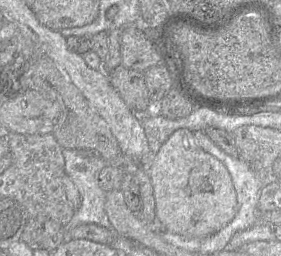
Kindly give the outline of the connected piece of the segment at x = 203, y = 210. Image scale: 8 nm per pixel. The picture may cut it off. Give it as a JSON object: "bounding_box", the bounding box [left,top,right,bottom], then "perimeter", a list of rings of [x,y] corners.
{"bounding_box":[150,128,237,238],"perimeter":[[[180,128],[174,131],[159,151],[151,156],[150,178],[155,198],[155,226],[158,230],[203,238],[221,230],[237,213],[237,195],[229,171],[220,160],[198,145],[193,132],[189,129]]]}

